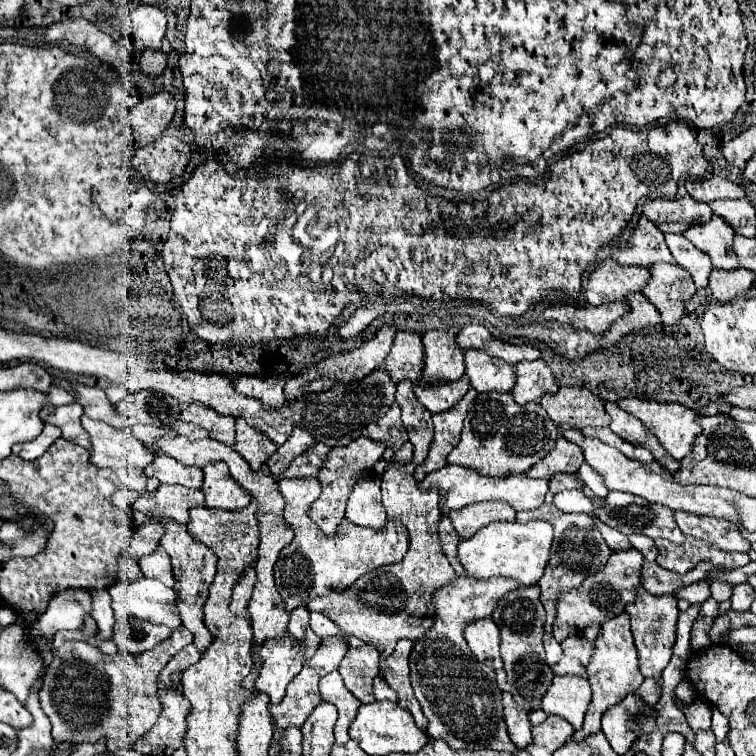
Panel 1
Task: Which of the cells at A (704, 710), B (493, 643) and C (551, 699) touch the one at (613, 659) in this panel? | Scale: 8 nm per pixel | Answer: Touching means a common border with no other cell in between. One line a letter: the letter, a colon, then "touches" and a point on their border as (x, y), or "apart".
A: apart
B: apart
C: touches (587, 706)

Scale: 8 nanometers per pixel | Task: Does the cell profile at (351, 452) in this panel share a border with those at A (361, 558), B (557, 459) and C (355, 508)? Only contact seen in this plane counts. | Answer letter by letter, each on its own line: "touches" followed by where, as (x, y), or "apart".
A: touches (314, 521)
B: apart
C: touches (352, 491)

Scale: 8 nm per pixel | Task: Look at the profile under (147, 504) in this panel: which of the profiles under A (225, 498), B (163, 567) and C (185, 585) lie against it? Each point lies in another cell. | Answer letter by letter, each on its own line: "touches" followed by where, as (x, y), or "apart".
A: touches (202, 497)
B: apart
C: touches (176, 521)

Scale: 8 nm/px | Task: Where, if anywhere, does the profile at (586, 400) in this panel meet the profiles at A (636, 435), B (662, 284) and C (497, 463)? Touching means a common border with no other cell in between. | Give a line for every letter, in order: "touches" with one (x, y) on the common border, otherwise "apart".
A: touches (607, 413)
B: apart
C: touches (549, 416)

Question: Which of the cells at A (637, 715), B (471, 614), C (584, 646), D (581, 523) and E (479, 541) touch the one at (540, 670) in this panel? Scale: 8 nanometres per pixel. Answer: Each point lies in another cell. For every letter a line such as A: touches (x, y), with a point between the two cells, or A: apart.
A: apart
B: touches (501, 597)
C: apart
D: touches (546, 614)
E: touches (528, 587)

